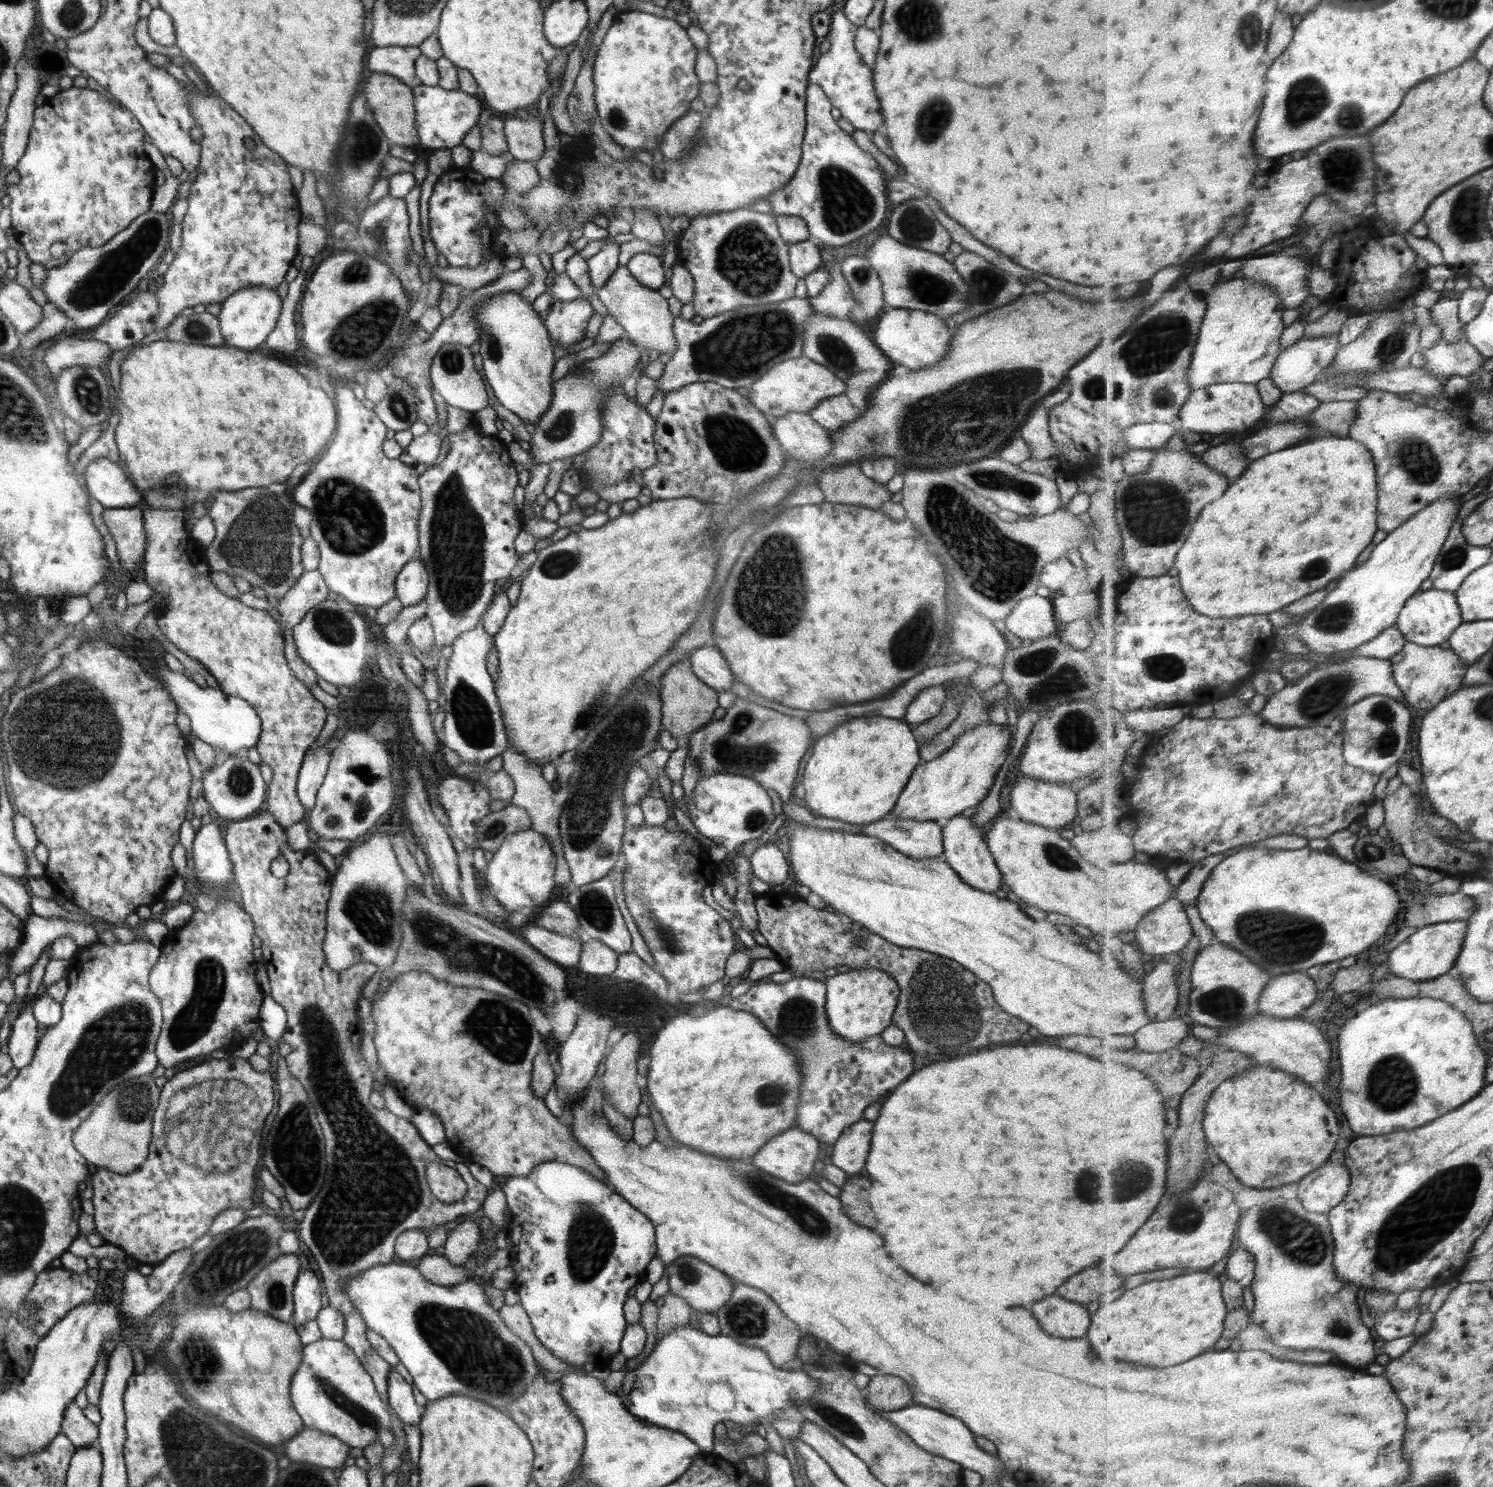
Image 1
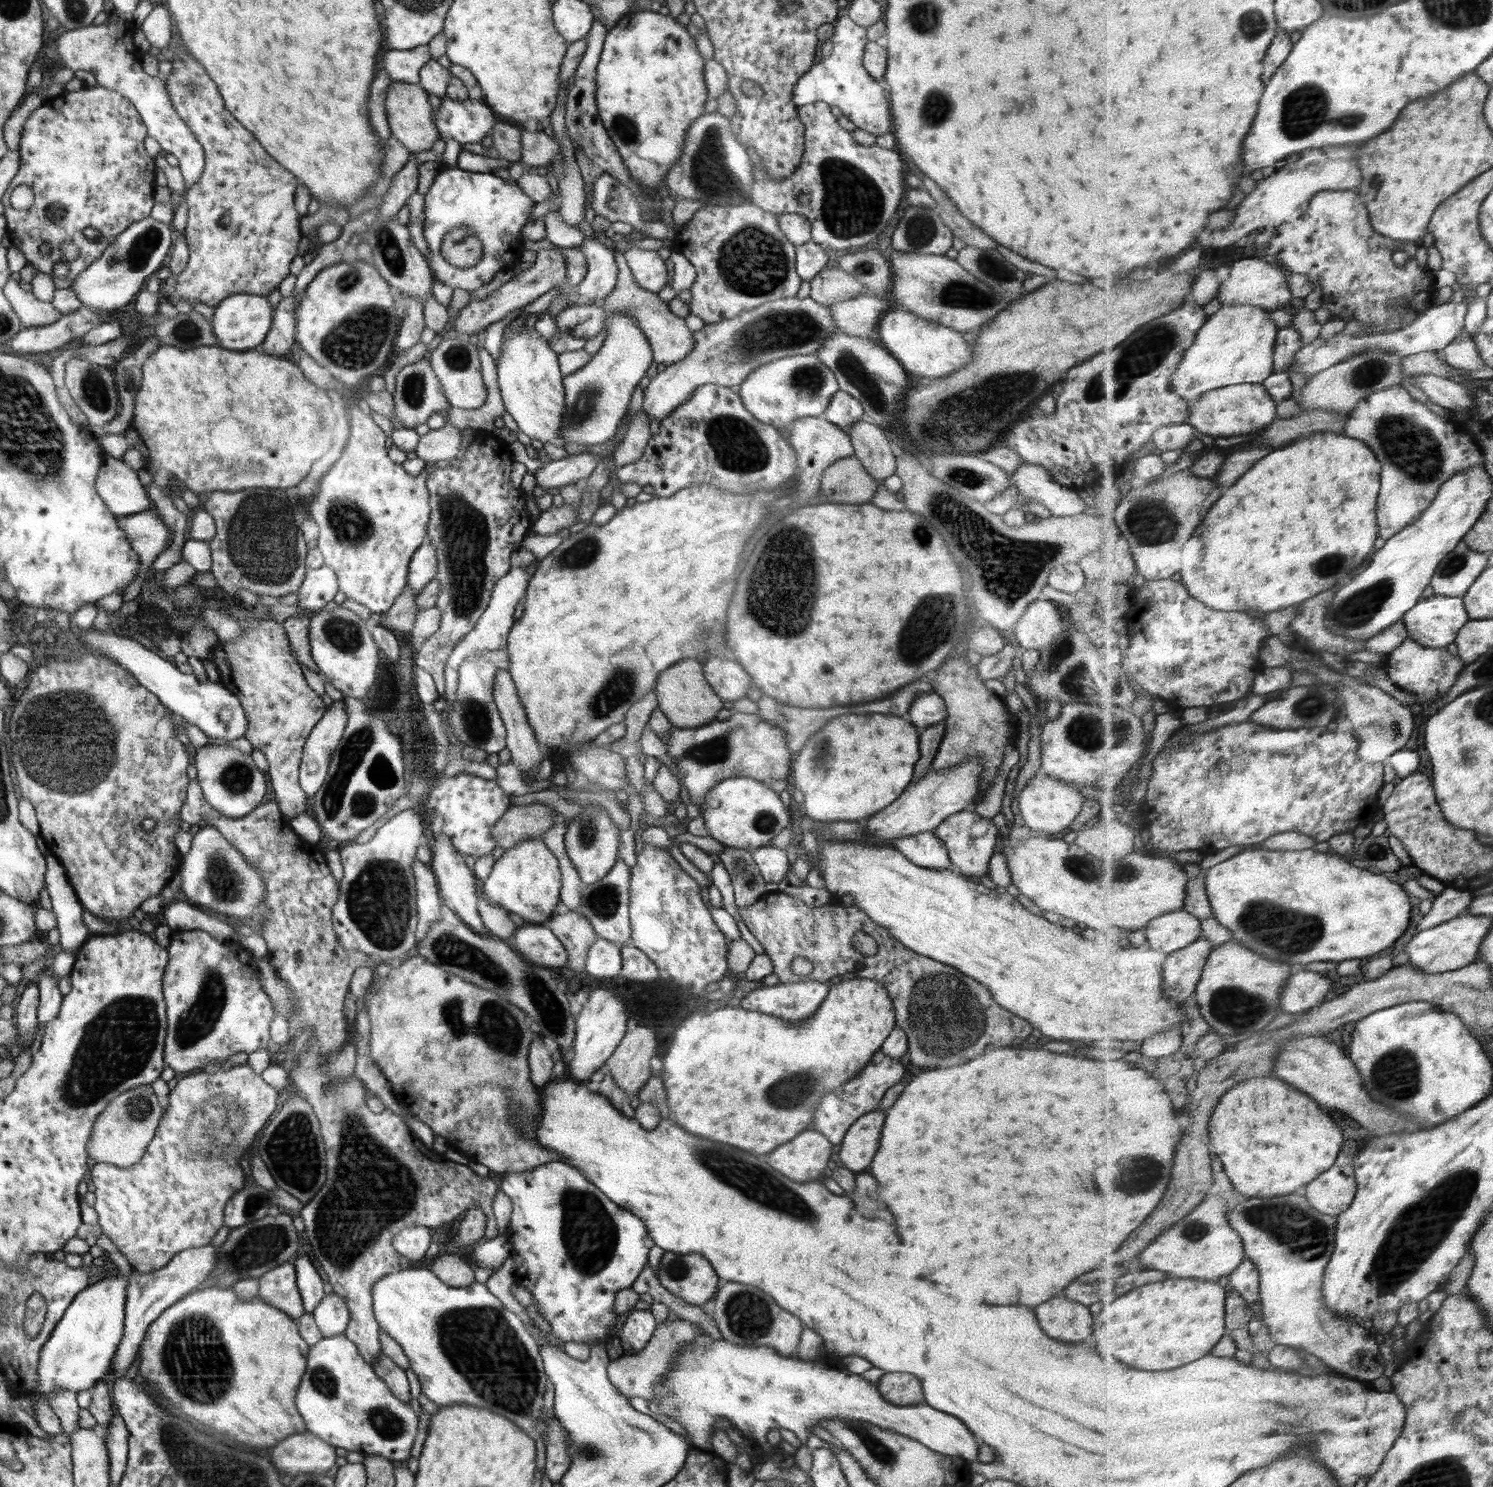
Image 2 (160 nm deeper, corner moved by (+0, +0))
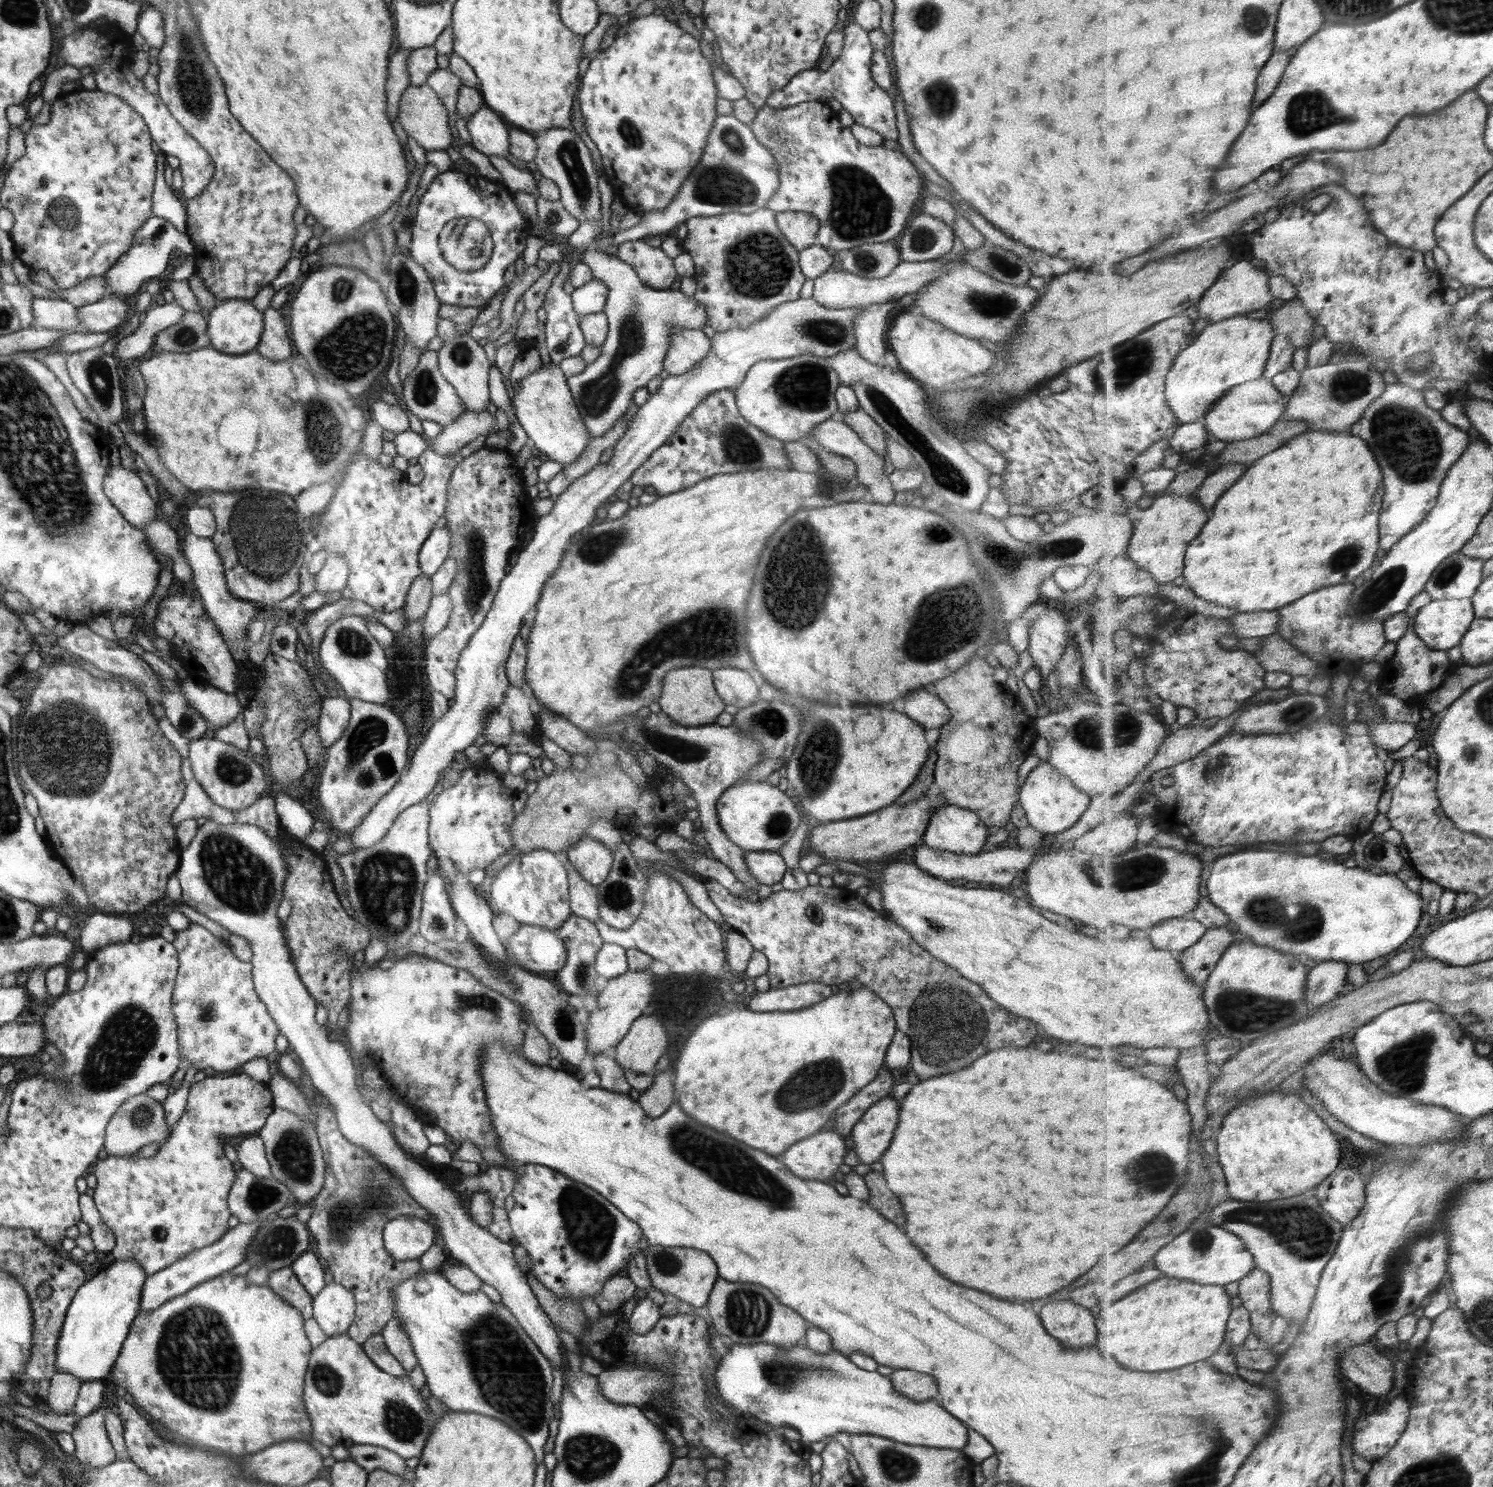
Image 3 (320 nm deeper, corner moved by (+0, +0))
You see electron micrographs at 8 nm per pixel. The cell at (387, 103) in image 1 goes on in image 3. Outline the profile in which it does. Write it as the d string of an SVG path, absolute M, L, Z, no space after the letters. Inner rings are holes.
M427 85L410 86L398 102L400 124L426 151L448 150L452 145L449 116L442 101Z

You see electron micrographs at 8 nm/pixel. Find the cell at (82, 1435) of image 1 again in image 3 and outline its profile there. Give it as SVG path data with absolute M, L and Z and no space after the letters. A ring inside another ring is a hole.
M62 1371L54 1373L51 1378L46 1404L56 1413L73 1414L72 1409L78 1398L81 1383L77 1376Z

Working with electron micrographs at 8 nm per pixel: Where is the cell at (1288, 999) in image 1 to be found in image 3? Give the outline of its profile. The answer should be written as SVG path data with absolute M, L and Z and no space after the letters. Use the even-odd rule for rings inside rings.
M1322 961L1309 973L1307 999L1321 1007L1335 1001L1349 981L1351 966L1348 961Z

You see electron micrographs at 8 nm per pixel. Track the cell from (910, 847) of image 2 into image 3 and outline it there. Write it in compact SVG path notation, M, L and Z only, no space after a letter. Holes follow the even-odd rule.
M920 842L916 847L913 862L918 868L926 871L928 874L939 878L940 880L968 880L970 882L978 882L984 886L994 886L1002 888L1012 884L1012 880L1016 878L1017 872L1024 872L1027 866L1033 860L1036 850L1033 848L1010 848L983 850L977 855L963 855L940 850L939 848L930 848Z

